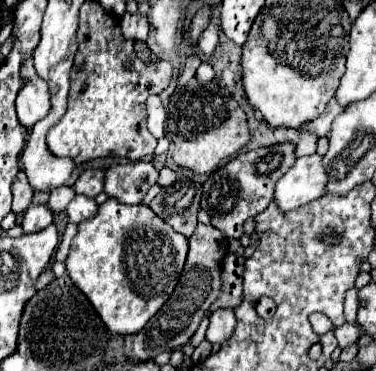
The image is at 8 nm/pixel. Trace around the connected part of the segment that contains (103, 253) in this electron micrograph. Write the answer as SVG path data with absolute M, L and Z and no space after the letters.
M108 199L100 205L96 217L86 219L82 221L82 225L78 225L78 233L72 239L70 253L64 263L72 283L90 299L106 329L118 335L134 335L158 313L158 309L172 295L186 261L186 253L188 239L170 229L170 225L166 225L166 221L162 221L150 207L122 205L114 199Z

